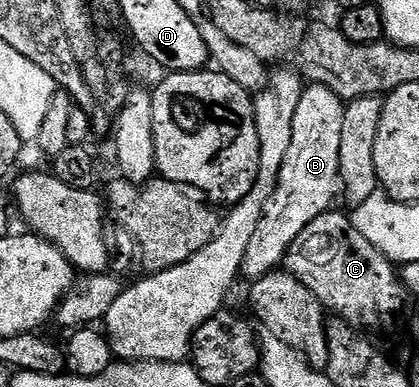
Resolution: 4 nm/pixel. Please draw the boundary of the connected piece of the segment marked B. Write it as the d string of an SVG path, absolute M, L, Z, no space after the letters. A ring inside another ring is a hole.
M317 83L305 86L302 101L298 101L298 113L294 113L294 137L276 182L276 192L270 197L262 221L258 221L258 229L254 229L254 238L246 249L242 275L248 281L261 279L277 270L302 229L333 210L335 203L332 202L342 191L338 148L342 142L345 106L345 100L339 99L330 89Z

